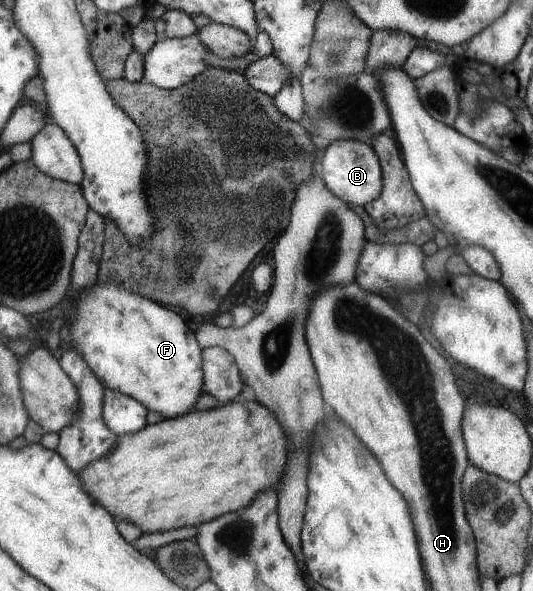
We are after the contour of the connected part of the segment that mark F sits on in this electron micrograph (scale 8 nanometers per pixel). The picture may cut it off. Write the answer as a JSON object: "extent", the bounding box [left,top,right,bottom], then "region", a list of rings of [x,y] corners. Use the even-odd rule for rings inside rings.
{"extent":[65,284,204,418],"region":[[[97,284],[83,291],[75,298],[77,302],[65,310],[71,314],[71,338],[75,342],[75,352],[83,356],[89,370],[95,374],[104,388],[111,388],[125,396],[132,396],[142,402],[149,411],[168,418],[179,418],[195,410],[197,398],[204,393],[204,358],[202,346],[196,334],[181,320],[181,315],[159,306],[158,301],[141,294],[135,294],[117,284]]]}

